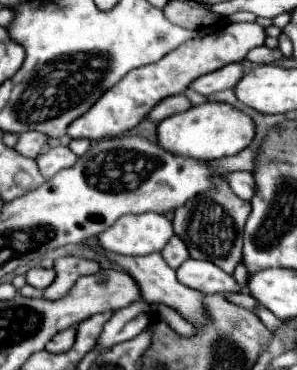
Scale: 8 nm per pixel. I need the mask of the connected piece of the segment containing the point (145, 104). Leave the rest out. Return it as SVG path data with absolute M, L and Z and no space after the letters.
M256 21L232 23L202 39L190 39L188 43L176 47L176 51L164 55L160 61L130 71L120 83L116 83L116 87L104 91L98 103L94 103L84 115L80 115L80 119L76 119L76 123L72 123L72 127L68 127L68 135L72 139L82 139L82 137L104 139L104 137L124 135L126 131L136 127L158 101L170 95L184 93L188 83L200 75L212 73L228 63L242 61L250 49L264 45L264 39L266 39L266 31Z

